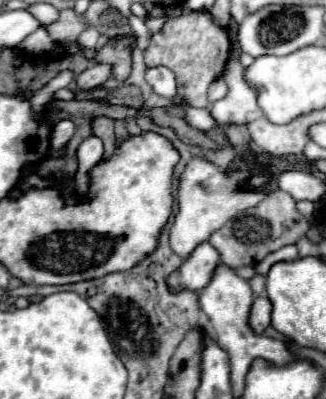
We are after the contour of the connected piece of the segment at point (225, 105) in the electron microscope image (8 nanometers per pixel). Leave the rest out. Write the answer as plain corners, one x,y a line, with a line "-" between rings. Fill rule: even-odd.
235,57
229,59
227,69
225,69
225,81
229,85
227,97
211,103
209,111
219,123
245,125
247,115
255,113
259,107
257,107
255,93
243,81
243,65
239,63
239,59
235,59

